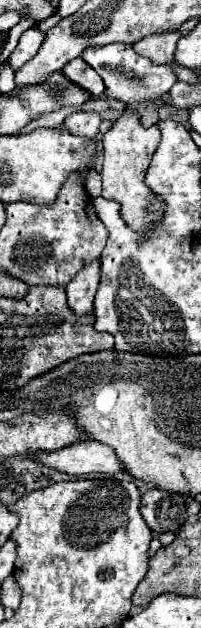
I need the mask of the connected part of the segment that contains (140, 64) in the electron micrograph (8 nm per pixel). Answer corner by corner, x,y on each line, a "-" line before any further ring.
107,44
97,48
87,48
81,58
97,70
105,82
105,96
119,102
119,94
167,94
177,82
171,64
155,64
149,58
139,56
129,44

